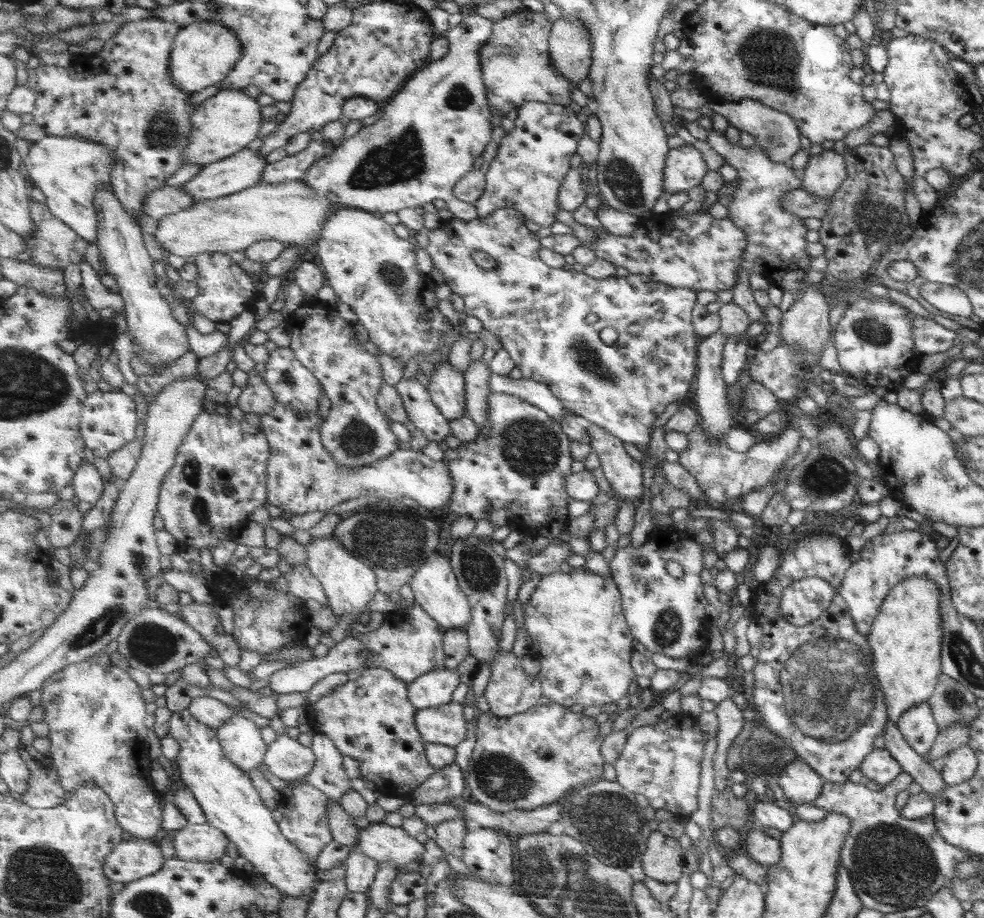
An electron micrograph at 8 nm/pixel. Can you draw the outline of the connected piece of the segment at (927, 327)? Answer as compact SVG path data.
M913 313L914 348L913 353L918 358L925 354L944 353L952 347L956 334L944 326L936 323L931 317L924 317Z

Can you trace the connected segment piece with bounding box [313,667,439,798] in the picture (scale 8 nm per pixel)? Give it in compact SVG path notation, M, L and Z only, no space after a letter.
M370 667L358 680L349 680L338 685L331 693L313 703L320 716L328 717L328 724L320 724L320 733L335 740L342 754L361 762L361 777L376 784L382 795L411 798L439 769L430 764L425 745L426 739L420 732L416 720L419 707L410 700L410 684L392 671L382 667Z

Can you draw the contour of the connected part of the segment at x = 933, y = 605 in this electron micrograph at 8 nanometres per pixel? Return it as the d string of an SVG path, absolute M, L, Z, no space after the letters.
M910 577L900 581L884 598L880 606L879 614L872 623L868 639L868 646L872 650L872 669L883 692L887 715L894 723L900 715L909 708L927 702L932 696L941 674L941 640L944 636L942 621L940 618L940 604L942 593L940 587L930 578Z

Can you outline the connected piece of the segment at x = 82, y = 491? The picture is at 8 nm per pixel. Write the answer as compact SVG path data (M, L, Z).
M84 461L77 469L78 472L72 484L76 490L76 497L95 506L97 502L100 502L102 496L104 496L107 480L100 474L100 470L96 468L94 463L90 461Z

